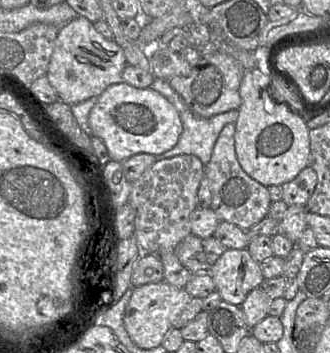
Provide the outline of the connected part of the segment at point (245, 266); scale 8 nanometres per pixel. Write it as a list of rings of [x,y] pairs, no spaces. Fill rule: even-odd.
[[[227,248],[210,268],[210,275],[221,298],[231,304],[241,305],[248,293],[264,281],[260,263],[255,261],[247,248]]]

